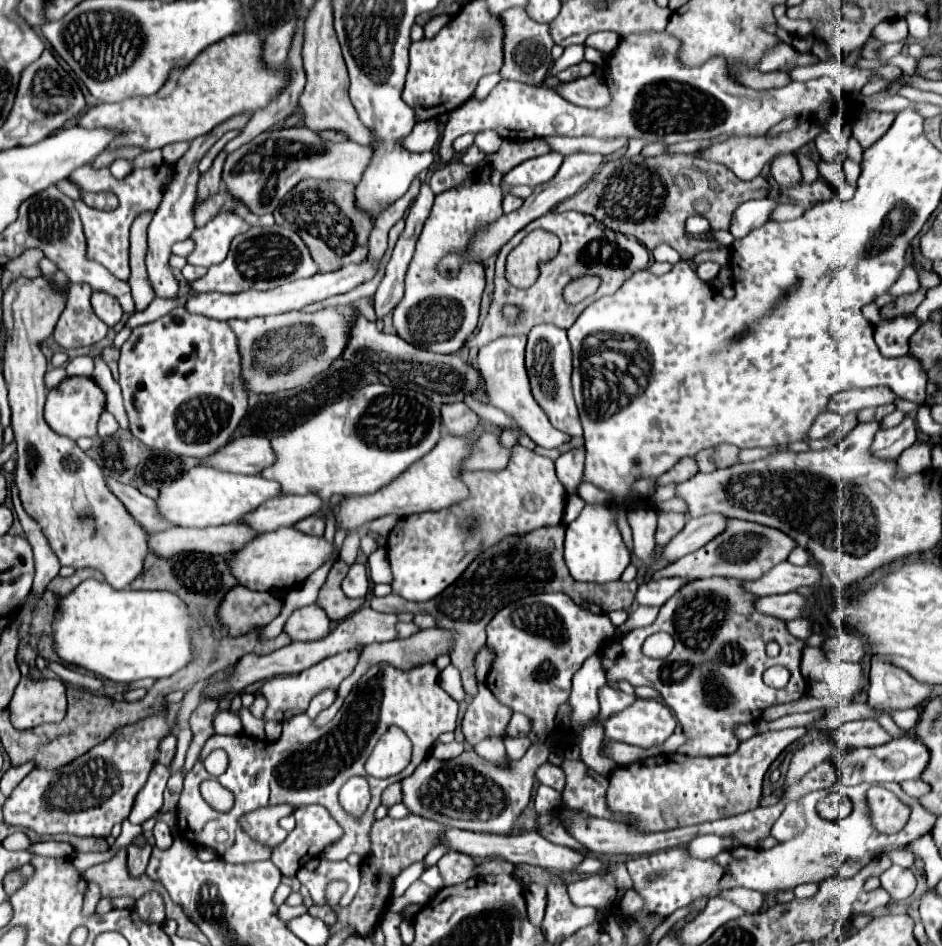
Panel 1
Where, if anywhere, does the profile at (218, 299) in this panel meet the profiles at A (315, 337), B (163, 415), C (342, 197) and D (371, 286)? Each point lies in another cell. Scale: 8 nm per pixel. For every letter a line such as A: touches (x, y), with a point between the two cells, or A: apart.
A: touches (264, 315)
B: touches (204, 314)
C: touches (343, 266)
D: touches (345, 292)

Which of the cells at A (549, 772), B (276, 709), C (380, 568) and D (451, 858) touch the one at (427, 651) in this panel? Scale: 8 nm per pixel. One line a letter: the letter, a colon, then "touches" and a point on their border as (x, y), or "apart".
A: apart
B: touches (351, 673)
C: apart
D: apart

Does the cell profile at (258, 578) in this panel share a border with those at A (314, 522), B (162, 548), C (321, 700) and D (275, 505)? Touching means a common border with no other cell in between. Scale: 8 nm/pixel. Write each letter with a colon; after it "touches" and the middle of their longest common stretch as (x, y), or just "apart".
A: touches (306, 532)
B: touches (245, 545)
C: apart
D: touches (277, 529)

